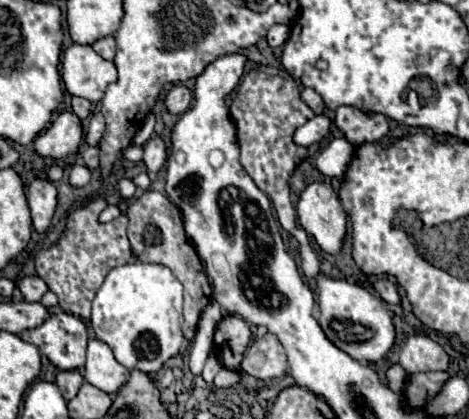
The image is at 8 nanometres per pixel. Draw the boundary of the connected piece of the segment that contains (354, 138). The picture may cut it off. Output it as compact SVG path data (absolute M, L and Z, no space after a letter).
M340 106L336 110L334 122L352 146L378 142L388 134L388 122L384 114L366 114L354 106Z

